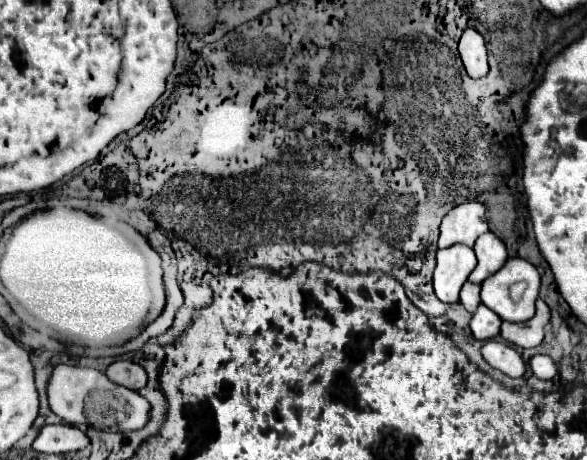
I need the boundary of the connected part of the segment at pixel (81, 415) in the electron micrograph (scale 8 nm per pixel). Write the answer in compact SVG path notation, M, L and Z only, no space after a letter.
M58 364L50 376L48 400L52 412L70 424L90 424L94 428L140 430L150 420L150 404L144 396L114 384L106 374L94 368Z

